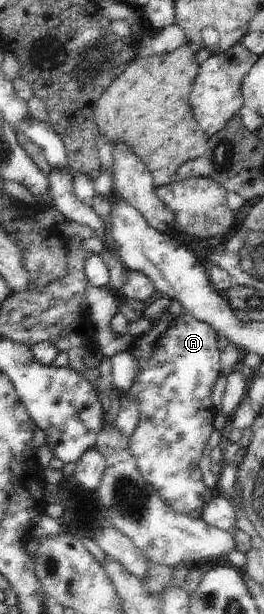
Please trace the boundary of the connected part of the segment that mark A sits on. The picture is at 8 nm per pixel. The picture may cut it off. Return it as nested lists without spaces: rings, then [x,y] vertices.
[[[172,311],[162,314],[152,322],[151,330],[141,335],[136,343],[133,355],[139,362],[141,373],[135,387],[128,393],[141,408],[141,423],[131,438],[133,455],[139,460],[139,466],[145,477],[156,487],[161,497],[177,513],[188,514],[195,509],[204,509],[214,498],[212,489],[204,485],[200,461],[204,445],[208,443],[214,430],[214,405],[210,395],[220,373],[220,351],[216,331],[208,323],[198,321],[187,312],[174,316]]]

